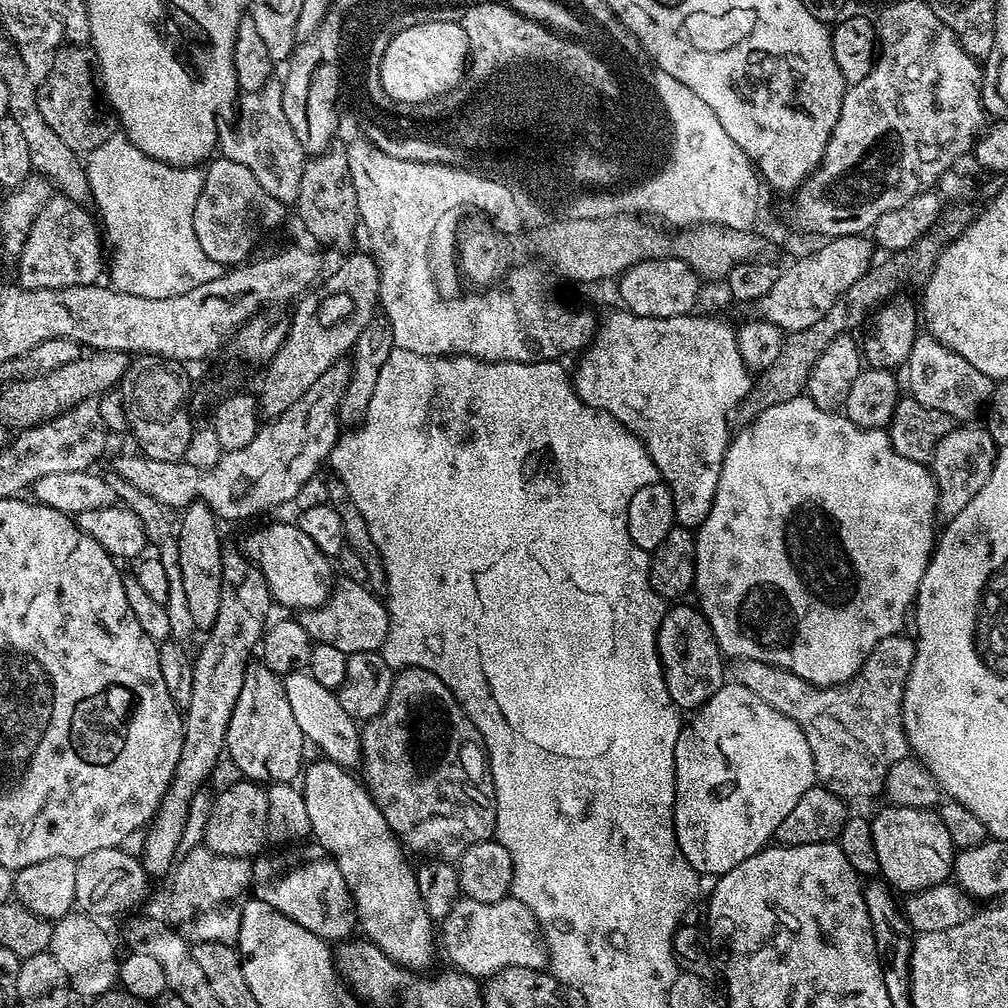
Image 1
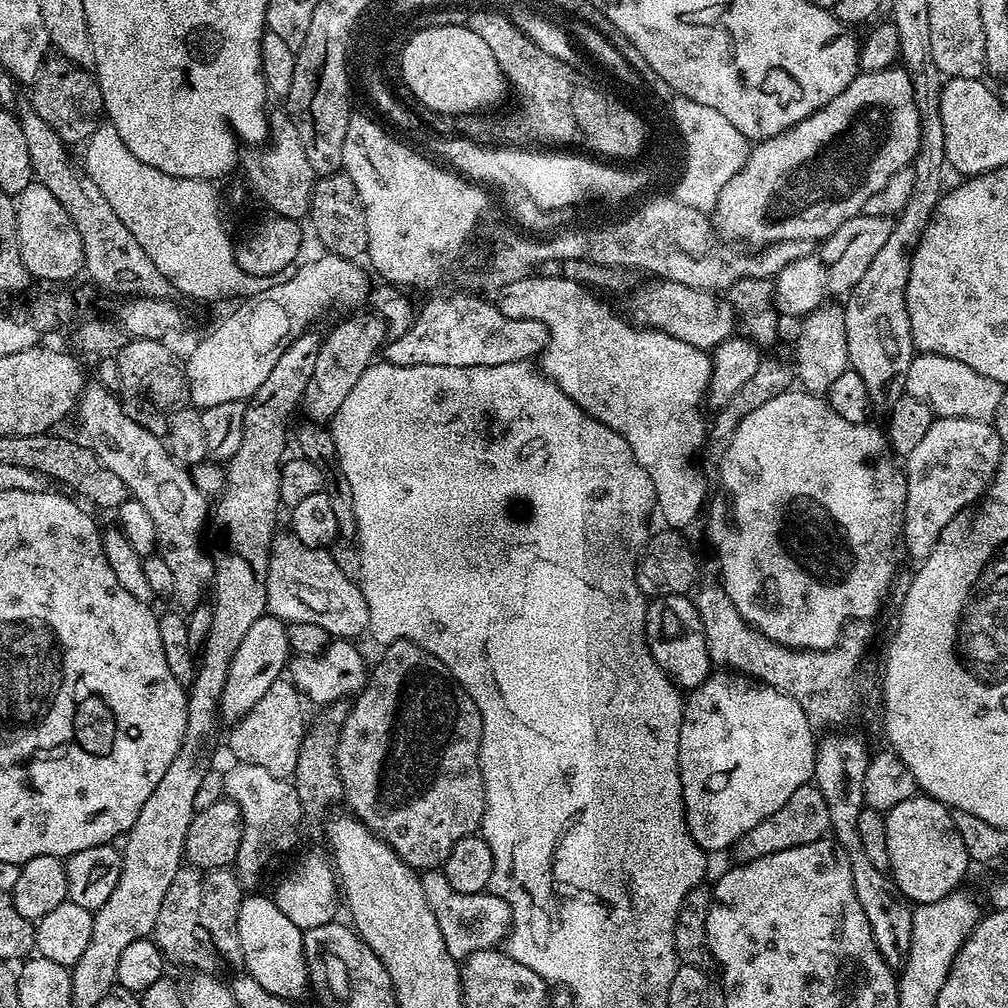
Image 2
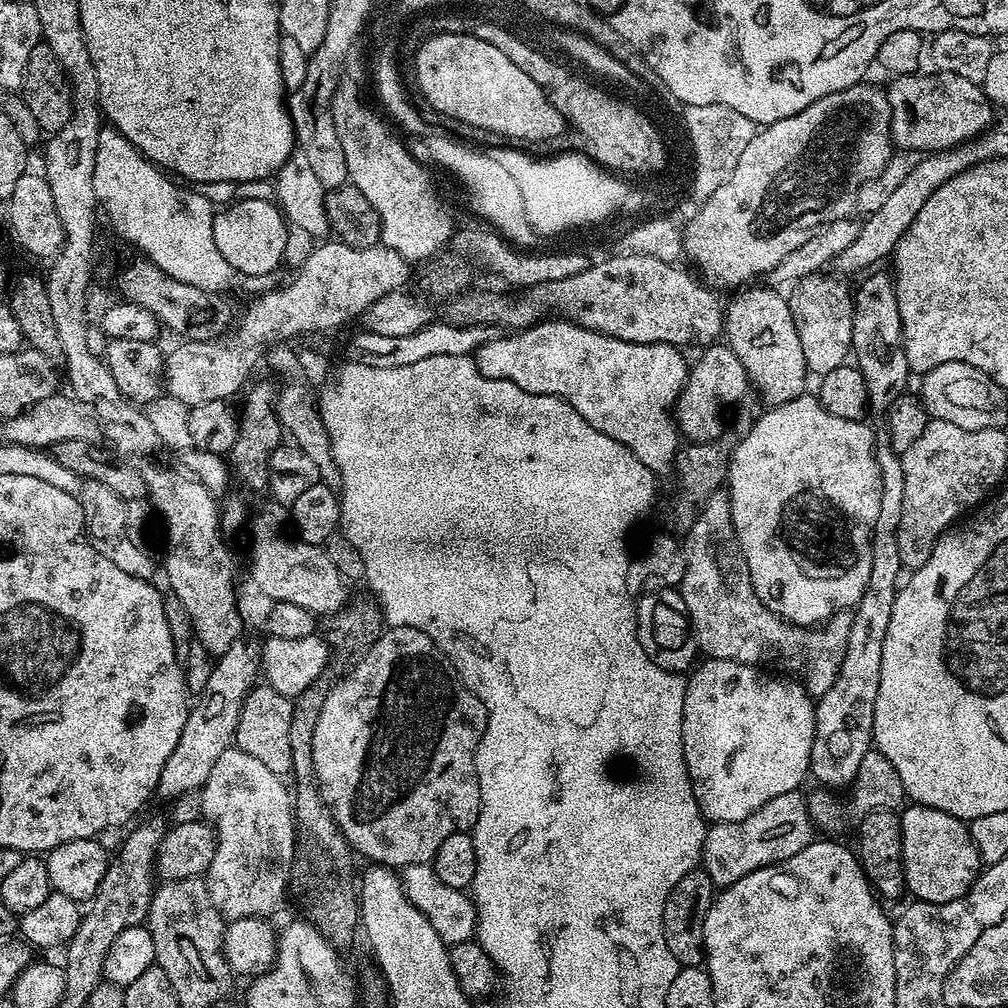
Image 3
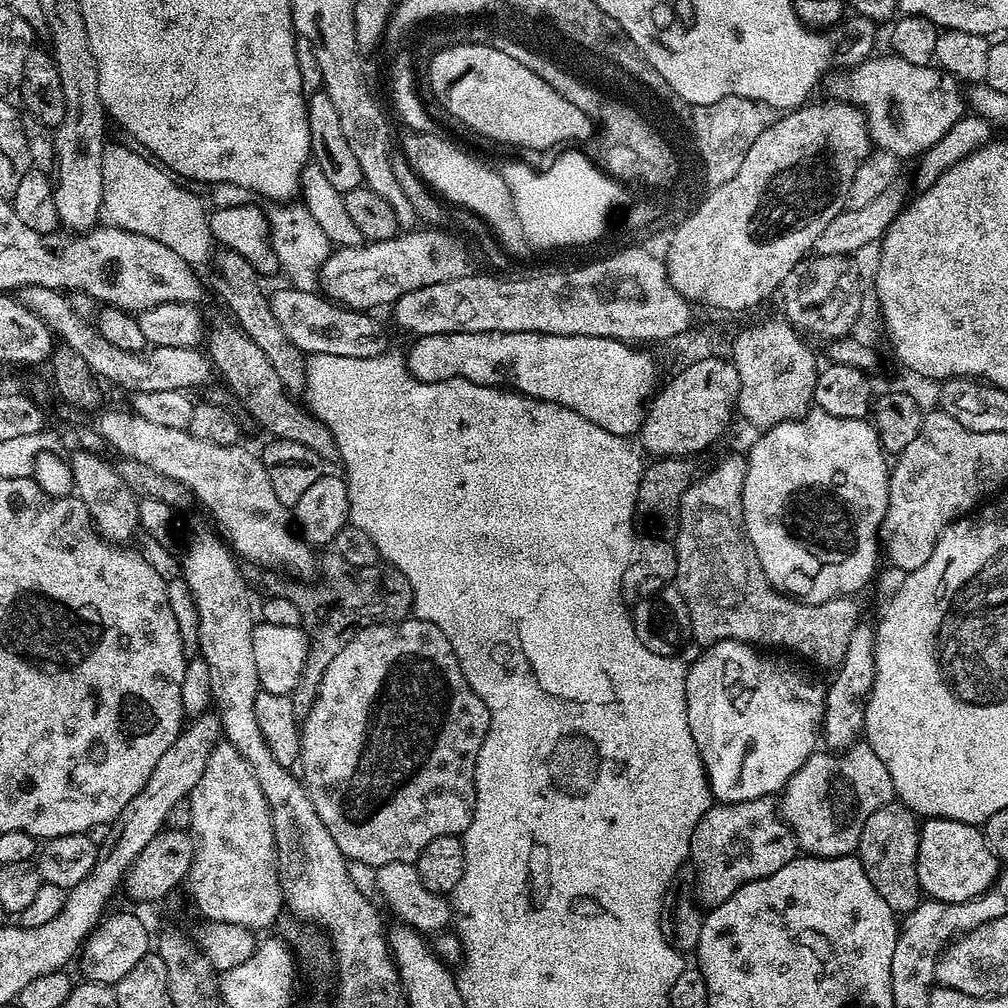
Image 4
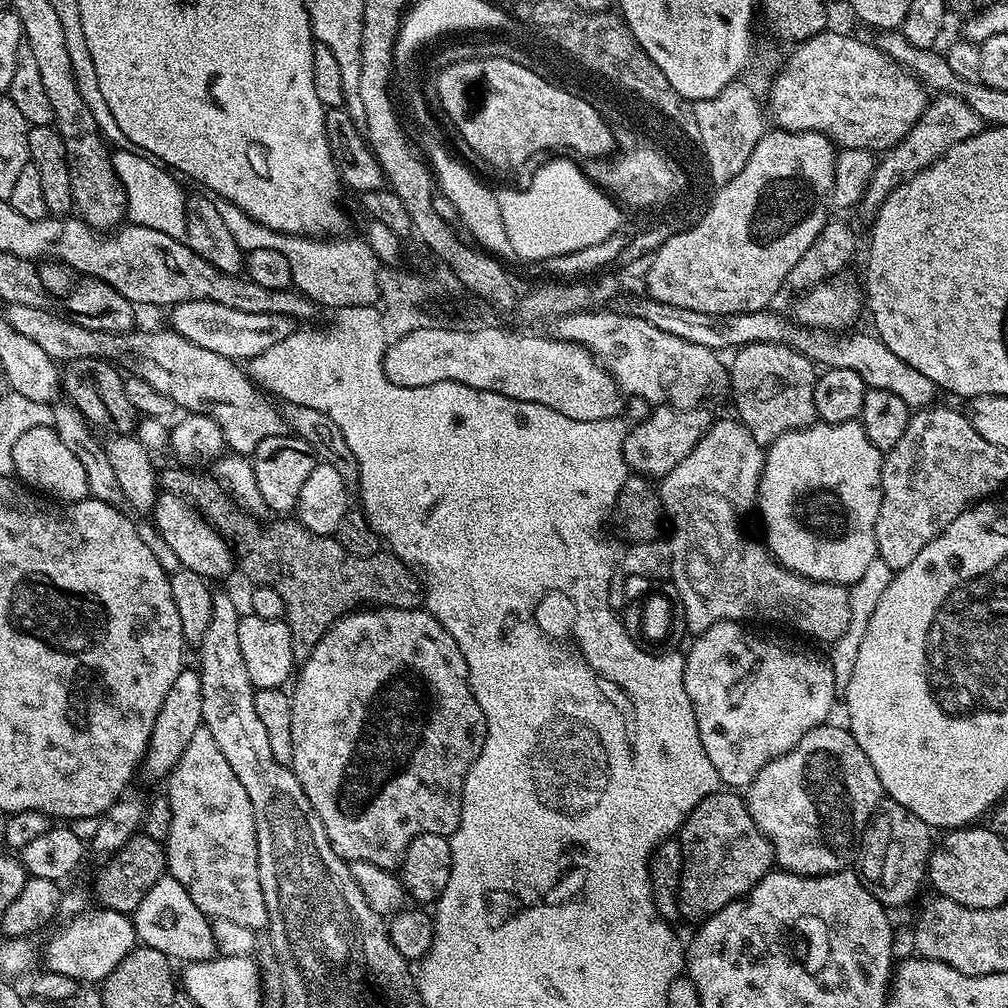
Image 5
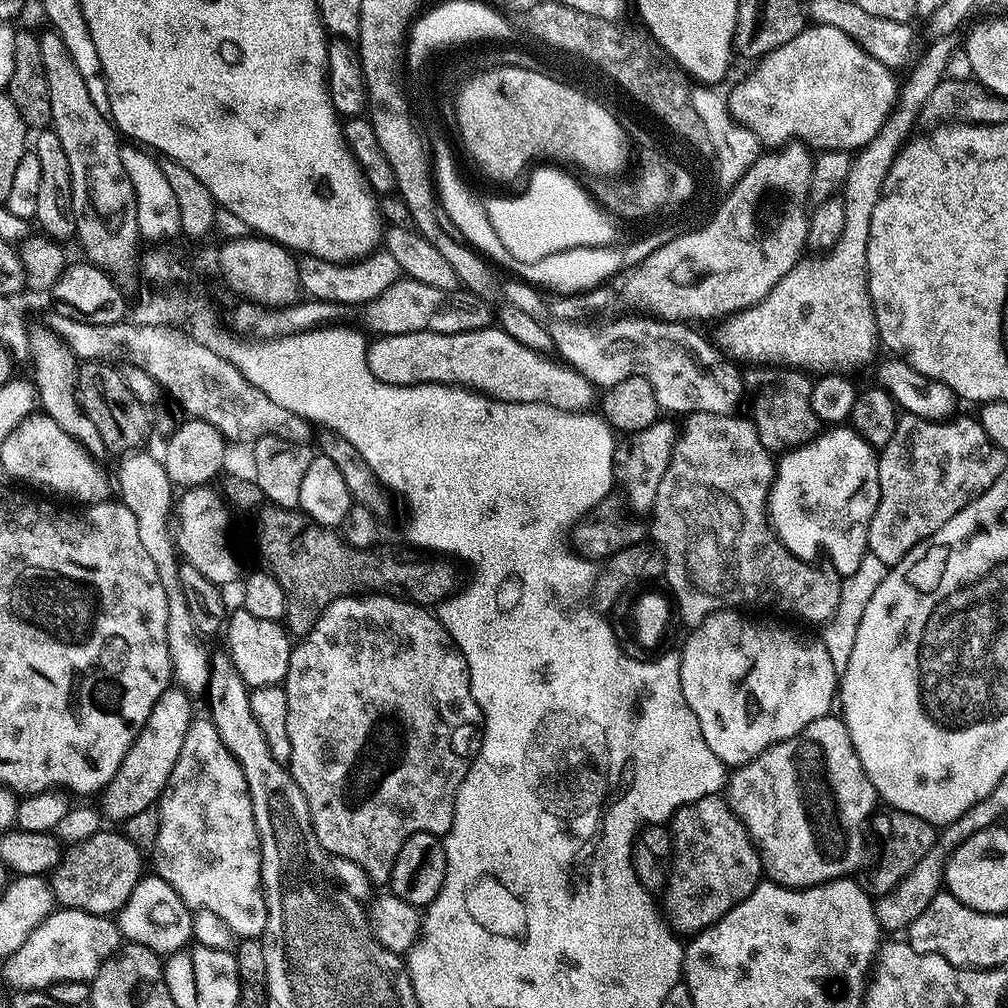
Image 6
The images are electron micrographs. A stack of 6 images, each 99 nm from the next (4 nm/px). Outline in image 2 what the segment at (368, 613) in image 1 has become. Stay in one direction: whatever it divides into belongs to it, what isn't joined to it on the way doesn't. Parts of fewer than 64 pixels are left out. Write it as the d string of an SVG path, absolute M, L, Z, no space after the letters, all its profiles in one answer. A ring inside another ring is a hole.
M280 534L275 539L282 546L270 546L278 556L266 557L268 573L265 571L262 576L266 608L272 616L281 622L322 626L322 630L326 630L332 638L356 638L352 636L368 628L368 607L364 594L354 583L353 577L342 574L338 566L334 566L328 548L320 548L318 556L310 556L310 548L296 536ZM310 574L324 576L324 596L304 596L306 592L302 592L304 586L300 584Z

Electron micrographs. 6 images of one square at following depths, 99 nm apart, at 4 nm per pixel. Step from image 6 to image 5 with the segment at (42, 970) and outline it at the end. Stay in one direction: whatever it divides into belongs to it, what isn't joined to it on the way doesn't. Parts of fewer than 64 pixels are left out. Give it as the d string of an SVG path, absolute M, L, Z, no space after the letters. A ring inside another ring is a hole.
M96 906L85 910L79 916L67 921L65 928L60 928L52 936L48 949L43 949L42 964L47 971L54 974L66 974L66 978L74 978L78 982L96 980L103 982L106 977L137 947L136 927L132 925L129 913L110 910Z

